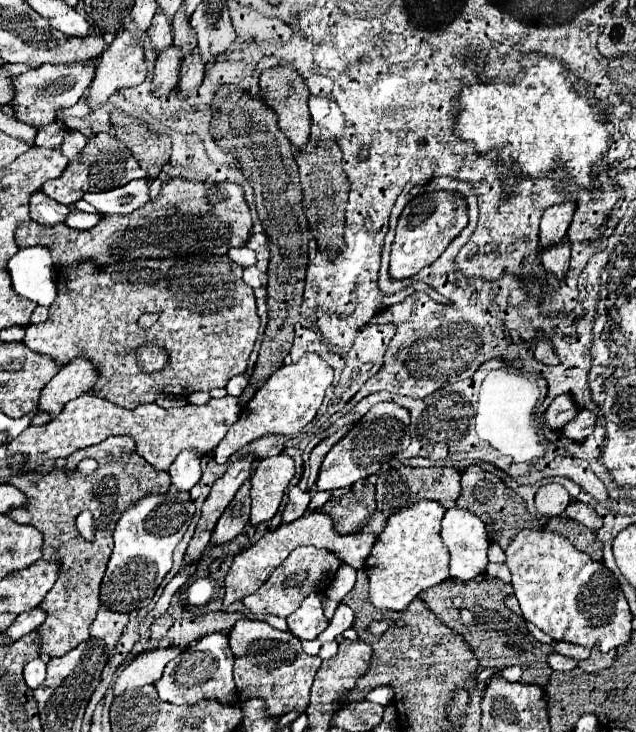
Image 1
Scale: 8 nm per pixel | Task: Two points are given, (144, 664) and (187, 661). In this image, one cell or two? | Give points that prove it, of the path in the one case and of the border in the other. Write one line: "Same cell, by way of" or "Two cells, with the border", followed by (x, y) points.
Two cells, with the border (154, 684), (163, 676), (167, 663), (170, 663), (177, 655), (182, 653), (183, 647)

